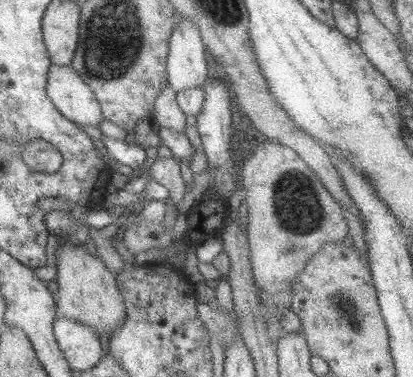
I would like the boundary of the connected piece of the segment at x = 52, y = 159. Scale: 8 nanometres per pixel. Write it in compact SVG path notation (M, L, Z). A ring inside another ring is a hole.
M40 138L25 142L22 156L30 174L35 175L54 174L63 163L63 156L56 146Z

